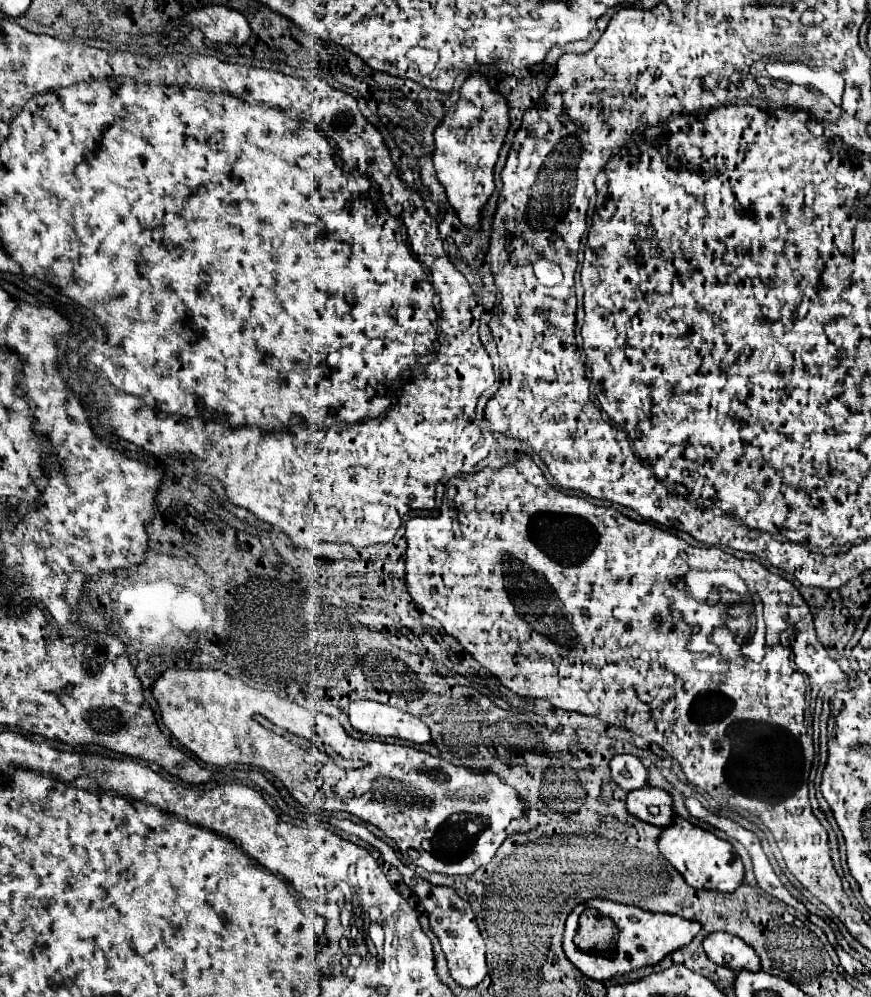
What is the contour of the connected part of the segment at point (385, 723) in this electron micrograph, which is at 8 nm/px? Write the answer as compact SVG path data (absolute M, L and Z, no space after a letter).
M352 701L348 709L356 731L380 737L398 737L410 743L430 743L430 729L414 715L376 701Z

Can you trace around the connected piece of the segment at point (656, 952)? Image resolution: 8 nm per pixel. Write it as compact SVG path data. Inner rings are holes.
M588 899L588 901L580 903L566 919L564 953L584 975L590 975L590 979L608 981L608 979L614 979L618 975L624 975L624 973L630 973L630 971L636 971L642 967L654 967L672 951L692 943L694 935L698 935L700 929L702 929L702 925L698 921L688 921L678 915L666 915L666 913L654 915L654 913L648 913L648 911L632 907L632 905L622 905L622 903L614 903L614 901L606 901L606 899ZM586 909L596 909L600 919L608 917L616 925L618 931L614 935L614 947L610 951L596 951L596 949L584 951L574 943L574 937L578 935L578 929L580 929L580 925L578 925L580 915Z

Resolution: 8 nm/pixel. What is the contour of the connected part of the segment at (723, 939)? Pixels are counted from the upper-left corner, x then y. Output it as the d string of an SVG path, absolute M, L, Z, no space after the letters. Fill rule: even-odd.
M710 933L704 939L704 951L716 965L730 967L734 971L760 971L758 953L740 937L730 933Z

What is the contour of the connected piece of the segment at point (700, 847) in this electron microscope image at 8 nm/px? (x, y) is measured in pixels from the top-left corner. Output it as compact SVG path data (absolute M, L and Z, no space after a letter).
M676 817L674 827L662 831L658 847L660 853L678 869L678 873L694 889L734 893L744 881L744 865L742 859L734 853L734 847L728 841L718 839L712 831L706 831L682 817Z

